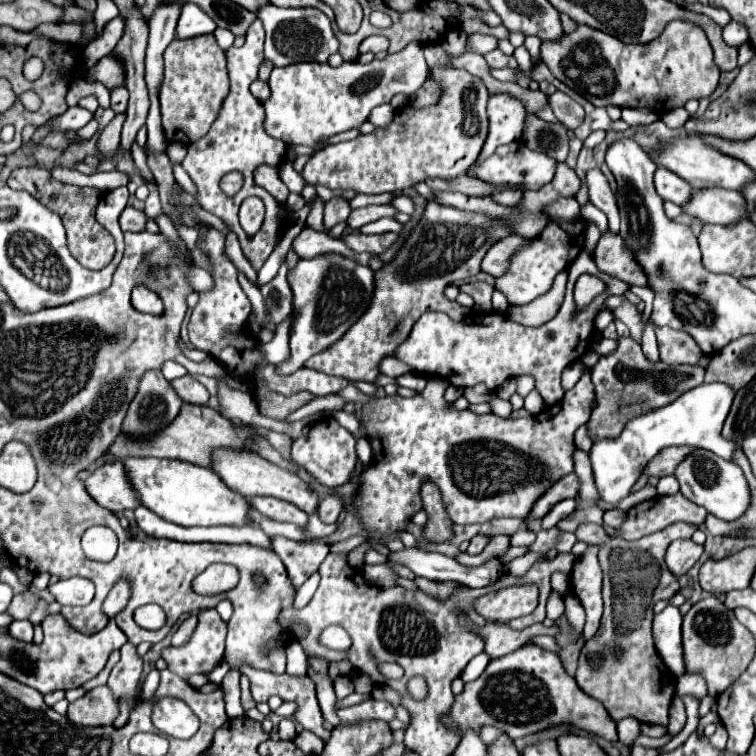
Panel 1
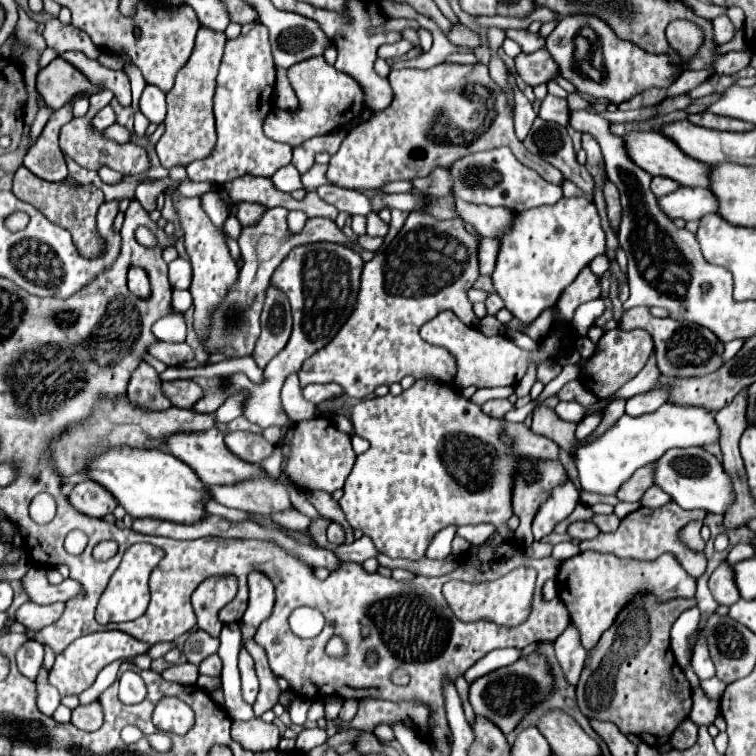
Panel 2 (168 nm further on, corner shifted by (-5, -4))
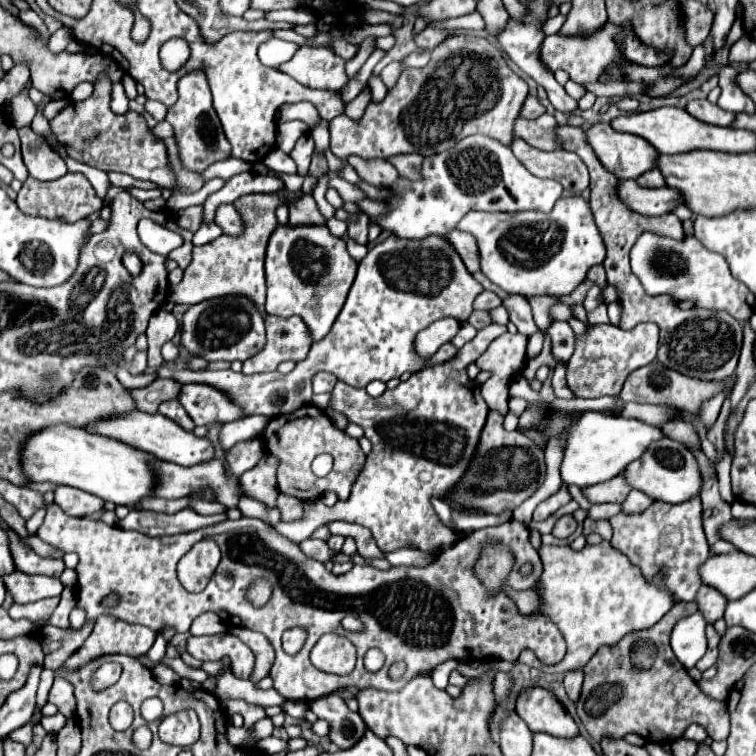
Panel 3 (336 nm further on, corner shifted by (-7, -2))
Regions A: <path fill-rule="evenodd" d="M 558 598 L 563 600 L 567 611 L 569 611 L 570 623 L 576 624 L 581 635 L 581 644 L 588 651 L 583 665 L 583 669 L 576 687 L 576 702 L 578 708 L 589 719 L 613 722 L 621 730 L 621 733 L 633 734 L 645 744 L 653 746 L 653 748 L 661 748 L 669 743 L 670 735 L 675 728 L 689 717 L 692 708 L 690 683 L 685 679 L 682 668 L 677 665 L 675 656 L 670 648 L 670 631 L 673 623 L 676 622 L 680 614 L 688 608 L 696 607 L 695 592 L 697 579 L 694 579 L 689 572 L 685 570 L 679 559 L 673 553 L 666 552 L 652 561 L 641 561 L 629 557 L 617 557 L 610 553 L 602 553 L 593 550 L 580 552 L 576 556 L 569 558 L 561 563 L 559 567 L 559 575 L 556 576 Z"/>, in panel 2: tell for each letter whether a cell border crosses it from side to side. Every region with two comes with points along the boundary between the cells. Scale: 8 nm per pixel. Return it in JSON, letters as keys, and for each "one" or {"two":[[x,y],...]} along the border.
{"A":{"two":[[693,597],[660,600],[651,592],[636,594],[588,651]]}}

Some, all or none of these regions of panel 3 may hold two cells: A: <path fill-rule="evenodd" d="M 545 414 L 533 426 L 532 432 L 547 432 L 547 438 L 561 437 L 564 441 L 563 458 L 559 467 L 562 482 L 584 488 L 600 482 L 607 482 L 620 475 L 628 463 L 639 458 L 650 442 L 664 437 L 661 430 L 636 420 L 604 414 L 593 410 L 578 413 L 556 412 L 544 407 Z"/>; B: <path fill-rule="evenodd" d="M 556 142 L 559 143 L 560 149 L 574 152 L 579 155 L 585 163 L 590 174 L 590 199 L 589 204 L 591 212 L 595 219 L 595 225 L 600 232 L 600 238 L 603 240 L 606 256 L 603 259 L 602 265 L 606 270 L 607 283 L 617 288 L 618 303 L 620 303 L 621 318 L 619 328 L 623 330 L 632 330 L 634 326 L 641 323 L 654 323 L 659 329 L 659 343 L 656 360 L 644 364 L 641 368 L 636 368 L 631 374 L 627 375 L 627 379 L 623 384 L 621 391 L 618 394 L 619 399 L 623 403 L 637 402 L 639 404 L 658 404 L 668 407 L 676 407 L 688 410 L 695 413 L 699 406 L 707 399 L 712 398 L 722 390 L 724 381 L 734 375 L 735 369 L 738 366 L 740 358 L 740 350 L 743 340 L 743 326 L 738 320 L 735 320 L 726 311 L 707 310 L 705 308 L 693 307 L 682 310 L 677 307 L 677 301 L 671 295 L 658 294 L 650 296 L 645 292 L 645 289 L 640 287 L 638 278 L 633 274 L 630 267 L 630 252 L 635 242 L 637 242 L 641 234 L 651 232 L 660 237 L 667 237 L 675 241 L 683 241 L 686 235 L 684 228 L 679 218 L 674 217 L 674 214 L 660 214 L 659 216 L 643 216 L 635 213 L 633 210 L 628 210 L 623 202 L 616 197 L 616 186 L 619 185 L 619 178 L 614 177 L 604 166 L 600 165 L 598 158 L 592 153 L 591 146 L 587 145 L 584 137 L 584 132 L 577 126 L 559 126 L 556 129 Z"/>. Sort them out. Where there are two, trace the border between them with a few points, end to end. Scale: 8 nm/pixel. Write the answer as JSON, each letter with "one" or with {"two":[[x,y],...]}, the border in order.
{"A":"one","B":{"two":[[656,358],[670,369],[675,369],[687,376],[700,380],[723,381]]}}

